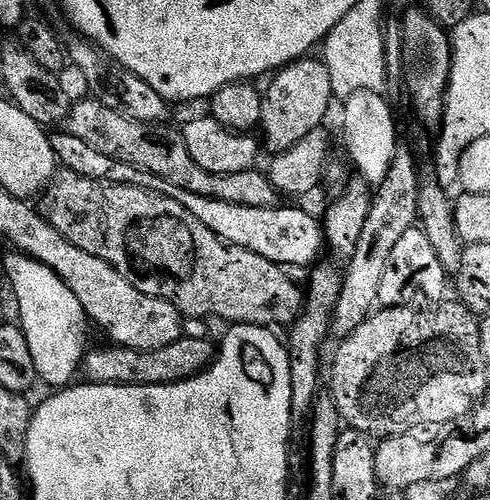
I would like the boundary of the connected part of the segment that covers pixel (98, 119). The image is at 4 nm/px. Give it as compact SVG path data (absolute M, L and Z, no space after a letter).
M85 97L70 106L67 131L68 134L79 137L79 141L91 145L95 153L103 153L103 157L111 157L116 163L126 163L155 177L163 177L167 185L179 185L179 189L187 189L187 193L199 193L199 197L227 201L231 205L247 205L251 209L278 206L277 190L271 185L264 170L254 169L247 173L226 175L207 173L207 169L202 169L195 165L195 161L191 161L185 136L180 130L172 131L169 125L159 123L131 121L115 113L115 109L107 109L107 105L95 98Z

